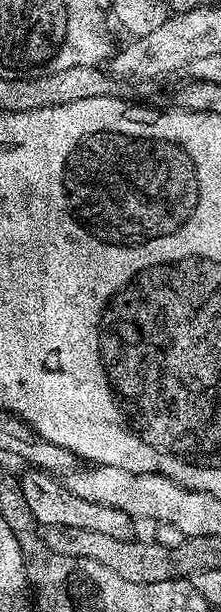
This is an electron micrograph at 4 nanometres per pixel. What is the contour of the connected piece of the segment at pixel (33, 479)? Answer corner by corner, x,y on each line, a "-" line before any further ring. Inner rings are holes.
26,469
23,475
17,476
20,493
24,495
24,505
28,505
31,520
35,524
47,527
48,525
68,525
69,527
79,529
89,529
96,533
107,535
107,537
116,537
119,541
134,538
134,518
124,509
111,509
108,505
96,505
94,501
83,501
76,497
74,493
68,493
68,489
57,478
51,474
42,472
37,469

